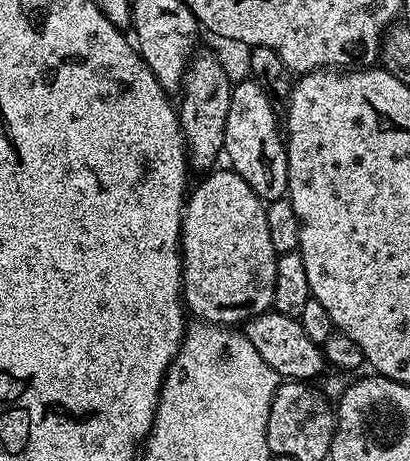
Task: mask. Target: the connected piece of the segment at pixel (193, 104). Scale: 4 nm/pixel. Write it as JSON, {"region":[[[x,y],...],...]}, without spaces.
{"region":[[[194,53],[186,65],[185,76],[179,87],[181,135],[185,137],[185,156],[192,169],[194,166],[200,172],[212,171],[215,166],[213,161],[222,157],[227,132],[227,108],[231,104],[232,91],[233,86],[224,64],[213,54]]]}

